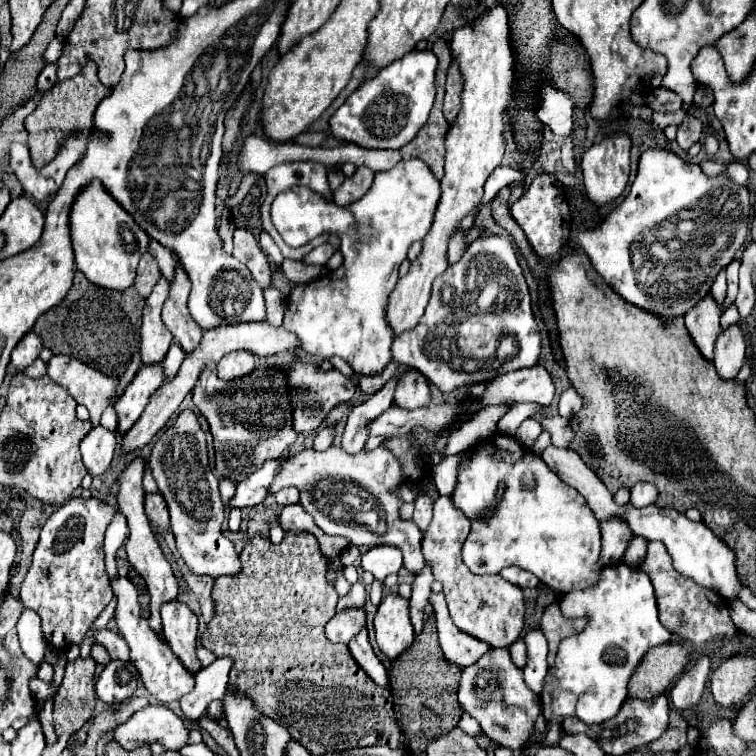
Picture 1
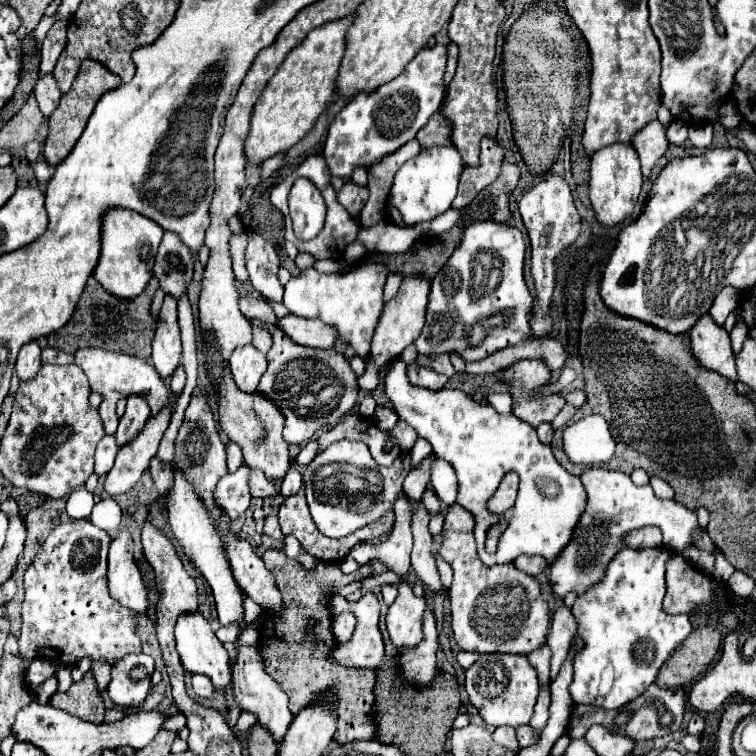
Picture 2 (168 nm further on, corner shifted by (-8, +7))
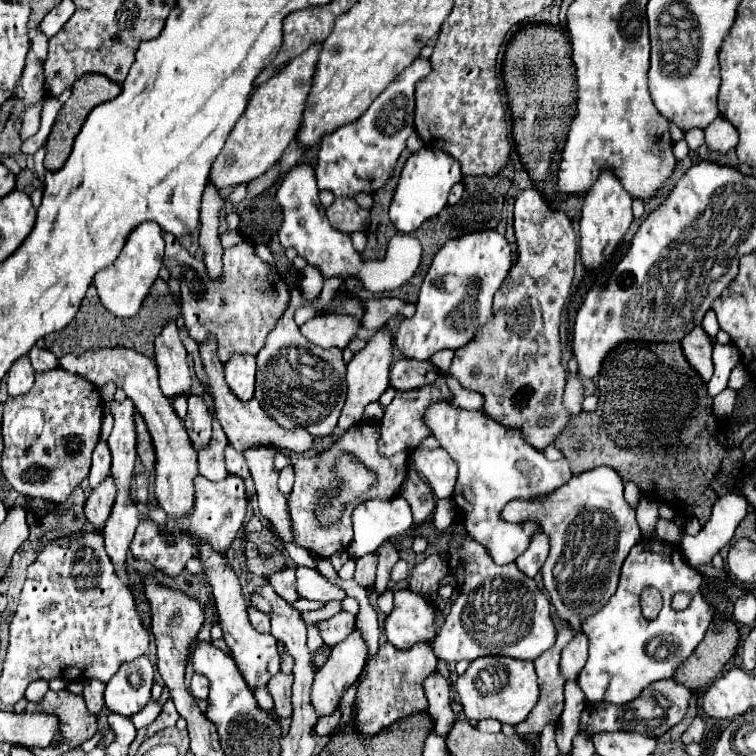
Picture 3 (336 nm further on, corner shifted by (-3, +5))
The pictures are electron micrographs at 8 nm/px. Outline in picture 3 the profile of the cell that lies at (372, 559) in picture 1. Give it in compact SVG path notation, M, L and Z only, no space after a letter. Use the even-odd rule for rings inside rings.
M397 560L397 564L391 568L391 574L389 574L391 582L403 582L403 580L407 580L407 576L409 576L407 560Z

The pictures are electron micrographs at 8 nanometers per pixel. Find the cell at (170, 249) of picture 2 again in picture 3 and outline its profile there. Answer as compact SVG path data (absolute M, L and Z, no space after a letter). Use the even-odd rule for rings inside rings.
M165 234L165 266L171 276L181 282L183 320L189 336L201 344L209 338L217 340L219 362L225 364L235 354L251 354L263 348L267 334L275 328L283 310L289 306L289 284L279 272L255 256L249 244L237 244L223 254L223 272L219 280L207 274L205 262L191 256L175 236Z

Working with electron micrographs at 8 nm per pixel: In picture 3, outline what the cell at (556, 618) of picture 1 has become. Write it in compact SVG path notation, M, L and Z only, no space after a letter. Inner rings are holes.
M567 626L561 628L557 632L555 646L535 660L539 686L541 686L541 698L539 698L539 704L531 710L531 714L523 722L515 724L515 732L519 736L525 736L529 732L541 734L543 726L559 720L563 712L563 684L565 684L559 672L559 660L561 660L561 650L571 642L571 638L573 638L571 628Z

